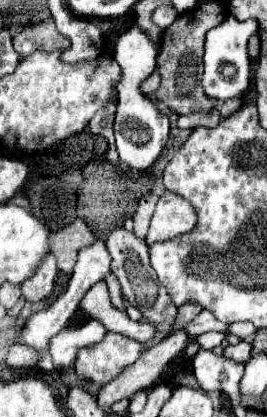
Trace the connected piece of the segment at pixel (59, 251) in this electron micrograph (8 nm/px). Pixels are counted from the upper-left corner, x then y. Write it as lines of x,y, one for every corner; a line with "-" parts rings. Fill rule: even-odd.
75,219
67,227
51,233
51,247
53,255
57,257
59,271
71,275
73,265
77,261
77,253
81,251
81,247
87,247
93,241
95,241
93,229
83,219

